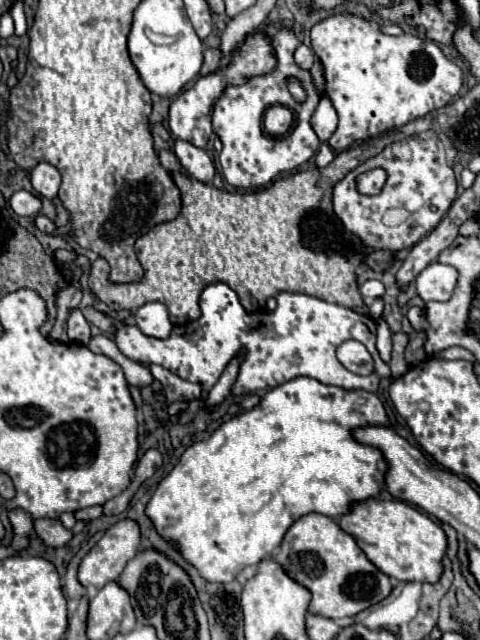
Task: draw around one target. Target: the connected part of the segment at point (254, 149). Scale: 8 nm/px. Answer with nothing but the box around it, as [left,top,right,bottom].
[213,30,321,188]

